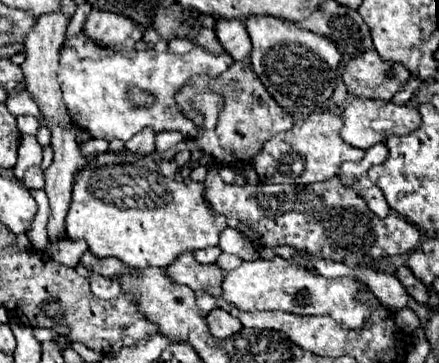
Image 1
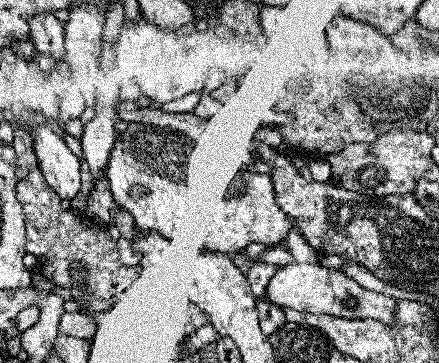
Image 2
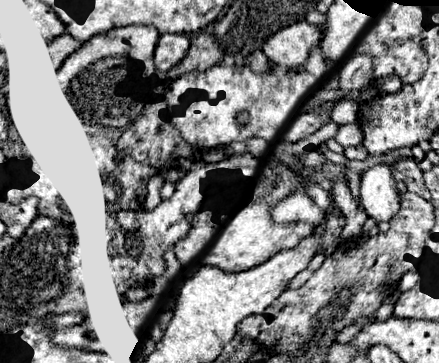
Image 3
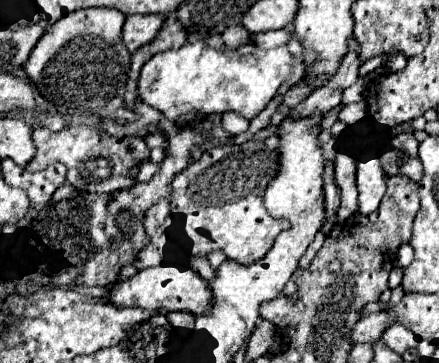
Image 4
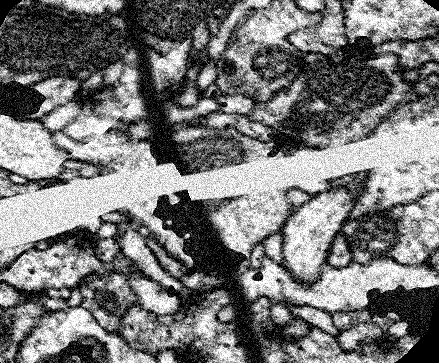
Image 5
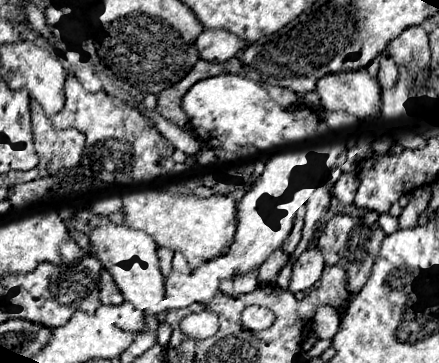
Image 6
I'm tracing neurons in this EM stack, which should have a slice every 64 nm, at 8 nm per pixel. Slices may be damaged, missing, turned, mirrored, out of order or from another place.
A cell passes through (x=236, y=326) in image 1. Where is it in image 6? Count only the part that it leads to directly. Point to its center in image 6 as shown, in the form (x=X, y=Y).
(x=110, y=295)

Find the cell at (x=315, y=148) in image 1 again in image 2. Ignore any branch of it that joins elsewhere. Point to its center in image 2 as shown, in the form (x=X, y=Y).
(x=390, y=166)

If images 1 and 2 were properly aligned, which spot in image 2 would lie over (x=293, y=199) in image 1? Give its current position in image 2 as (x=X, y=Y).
(x=364, y=207)

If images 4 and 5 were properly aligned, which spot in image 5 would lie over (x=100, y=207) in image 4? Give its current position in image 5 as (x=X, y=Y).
(x=299, y=91)

